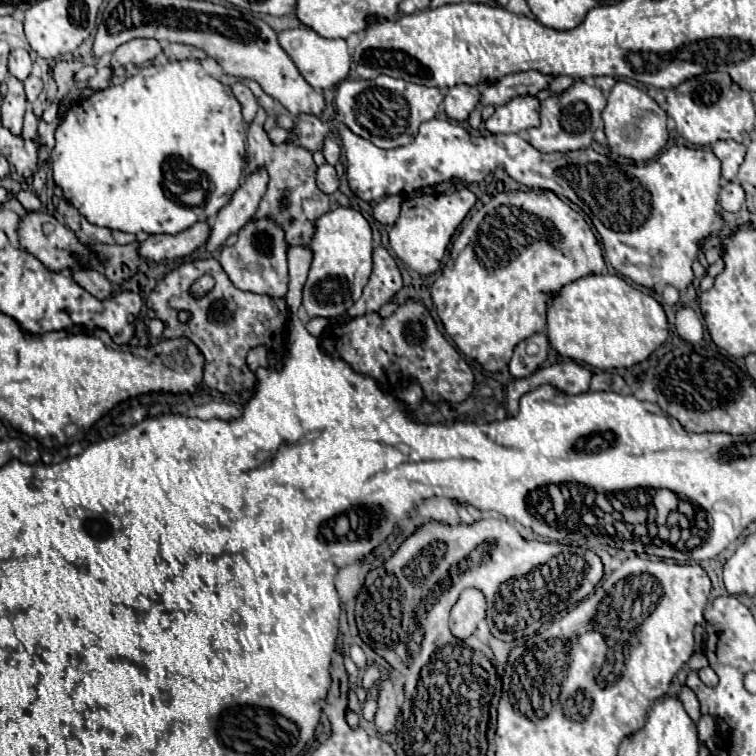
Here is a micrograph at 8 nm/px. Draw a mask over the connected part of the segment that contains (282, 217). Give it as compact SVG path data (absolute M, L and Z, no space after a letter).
M259 109L257 117L253 119L253 123L249 125L249 131L247 131L249 165L247 165L245 173L257 169L257 167L265 167L269 173L267 193L263 195L255 217L277 219L277 223L281 223L281 227L285 229L287 245L309 245L313 239L313 233L315 233L315 221L329 211L329 197L315 185L317 165L313 163L311 153L305 151L303 147L293 147L289 143L283 143L283 145L271 143L263 129L265 119L267 119L267 113L263 109Z

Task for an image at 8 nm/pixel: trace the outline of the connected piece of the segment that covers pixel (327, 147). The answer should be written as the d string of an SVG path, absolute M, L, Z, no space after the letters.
M329 137L329 139L325 141L325 145L323 145L323 155L325 155L325 159L327 159L329 165L335 165L335 163L339 161L341 147L339 147L339 143L337 143L333 137Z

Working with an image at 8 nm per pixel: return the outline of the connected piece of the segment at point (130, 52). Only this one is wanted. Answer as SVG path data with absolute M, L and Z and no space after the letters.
M131 39L123 45L119 45L113 51L111 57L111 67L119 67L119 65L141 65L145 61L155 59L161 53L161 45L155 39Z

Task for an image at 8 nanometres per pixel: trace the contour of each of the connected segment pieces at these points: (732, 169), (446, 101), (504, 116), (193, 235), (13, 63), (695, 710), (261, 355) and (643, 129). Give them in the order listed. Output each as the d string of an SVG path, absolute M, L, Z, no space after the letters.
M717 141L711 145L711 149L721 161L721 175L727 181L733 181L737 175L737 167L741 165L741 159L745 155L745 147L735 141Z
M455 85L447 89L443 97L443 107L449 119L465 121L469 113L477 107L477 87L471 85Z
M523 95L511 99L507 105L495 109L495 113L485 121L489 133L519 133L539 123L539 101L533 95Z
M199 221L193 227L177 233L177 235L151 235L141 243L141 257L151 261L163 259L179 259L191 255L197 247L205 245L209 239L207 221Z
M13 49L9 53L9 73L15 75L19 81L25 81L31 75L33 61L25 49Z
M685 685L685 687L681 689L681 693L679 693L679 699L683 701L683 705L685 705L687 713L693 717L693 721L697 723L697 721L699 721L699 717L701 717L701 711L699 711L699 703L697 703L695 693Z
M257 347L253 351L249 351L249 357L247 357L247 365L251 371L257 371L259 367L267 367L267 351L265 347Z
M625 81L615 83L611 89L607 107L603 109L603 121L609 149L621 157L633 161L651 161L667 143L667 113L645 91Z

